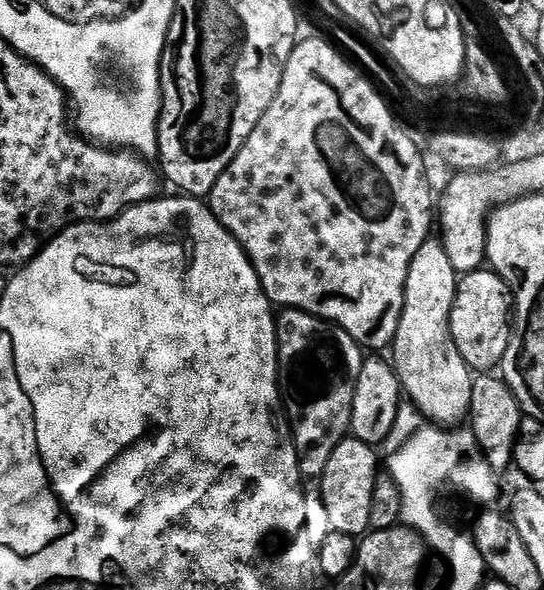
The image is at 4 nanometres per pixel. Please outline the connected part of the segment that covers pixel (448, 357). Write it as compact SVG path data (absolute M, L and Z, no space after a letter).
M426 241L420 248L420 252L416 252L416 256L412 259L412 266L408 268L400 328L396 328L396 336L392 343L392 351L394 350L392 365L399 380L402 381L403 395L426 417L427 422L443 428L454 428L467 421L475 380L470 365L464 360L464 356L460 356L456 348L450 327L459 277L452 268L452 260L448 260L448 252L444 252L441 241Z

